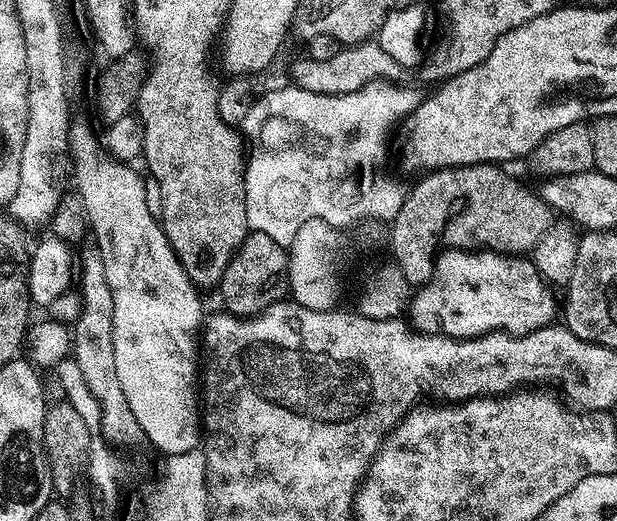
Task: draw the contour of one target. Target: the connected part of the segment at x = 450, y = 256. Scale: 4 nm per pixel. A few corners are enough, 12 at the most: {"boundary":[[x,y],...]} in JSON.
{"boundary":[[521,254],[436,257],[412,293],[416,331],[526,336],[559,316]]}

